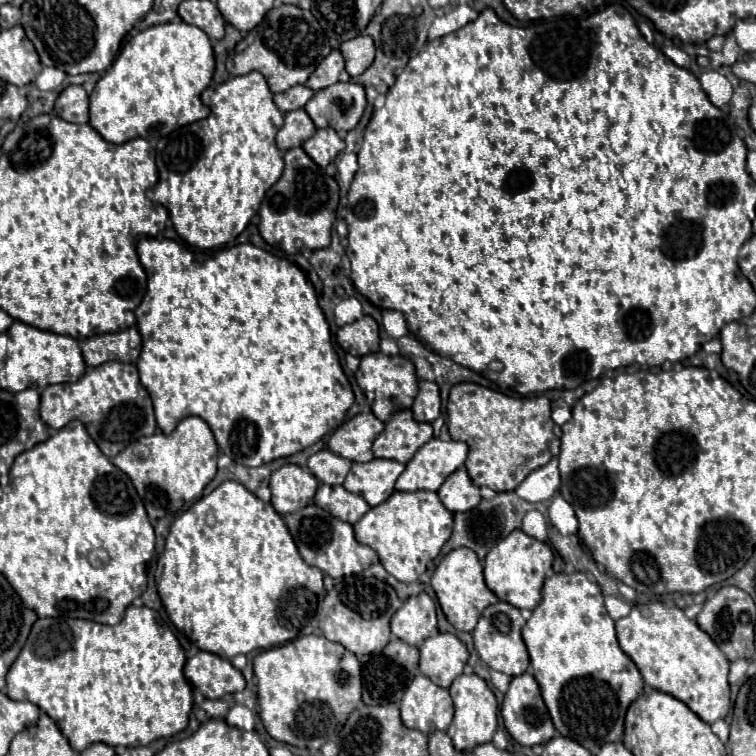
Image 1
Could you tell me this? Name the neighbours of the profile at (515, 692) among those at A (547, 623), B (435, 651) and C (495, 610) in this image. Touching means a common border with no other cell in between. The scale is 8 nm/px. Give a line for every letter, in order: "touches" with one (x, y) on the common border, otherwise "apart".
A: touches (544, 701)
B: apart
C: touches (520, 674)

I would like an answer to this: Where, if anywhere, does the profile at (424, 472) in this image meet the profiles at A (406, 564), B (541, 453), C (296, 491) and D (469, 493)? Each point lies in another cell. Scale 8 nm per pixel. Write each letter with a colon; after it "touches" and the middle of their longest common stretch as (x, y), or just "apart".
A: touches (416, 490)
B: touches (467, 446)
C: apart
D: touches (448, 476)

